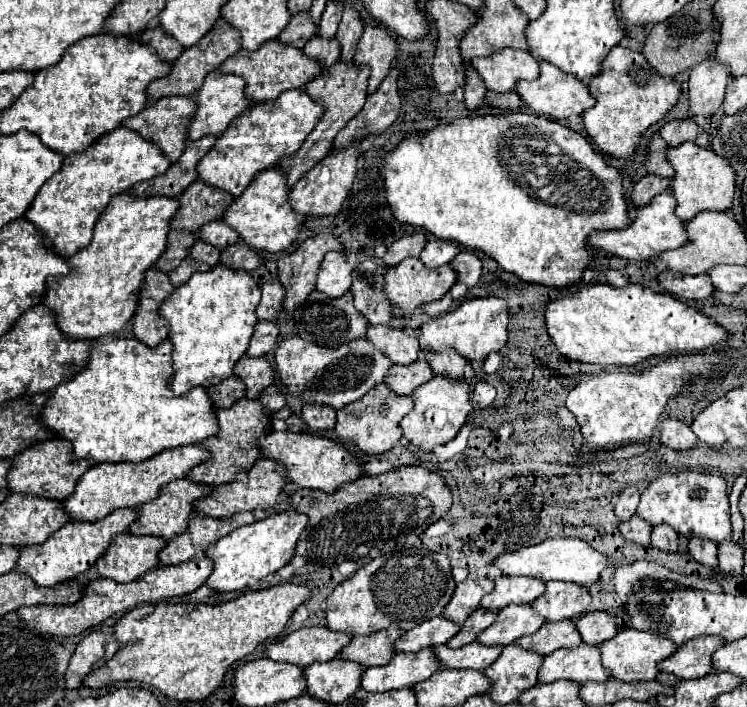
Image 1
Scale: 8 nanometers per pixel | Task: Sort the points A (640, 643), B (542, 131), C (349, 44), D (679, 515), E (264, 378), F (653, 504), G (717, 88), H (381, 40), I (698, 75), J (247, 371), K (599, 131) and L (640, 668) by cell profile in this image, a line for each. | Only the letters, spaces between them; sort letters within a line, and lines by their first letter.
A L
B
C
D F
E J
G I
H
K

